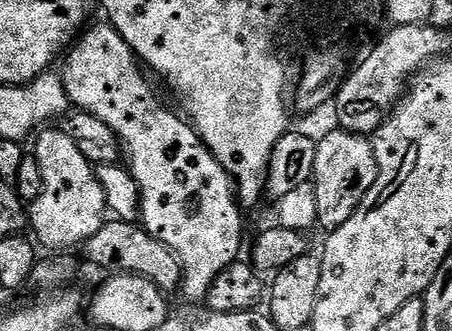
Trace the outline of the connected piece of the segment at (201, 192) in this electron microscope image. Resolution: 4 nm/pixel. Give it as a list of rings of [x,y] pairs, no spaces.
[[[104,25],[104,27],[95,27],[92,31],[90,31],[90,29],[84,30],[82,34],[78,36],[74,46],[66,52],[62,63],[63,71],[61,70],[61,78],[70,106],[80,111],[86,111],[88,115],[96,115],[101,121],[105,121],[105,125],[109,125],[109,129],[113,129],[113,133],[119,138],[119,146],[122,154],[125,156],[125,159],[128,159],[126,162],[129,164],[131,176],[135,178],[137,185],[139,186],[138,222],[141,224],[144,231],[151,234],[158,243],[164,243],[165,246],[178,257],[179,263],[183,267],[181,295],[184,295],[191,303],[202,304],[209,293],[209,285],[213,285],[213,281],[217,281],[219,274],[221,274],[229,265],[233,265],[237,262],[240,258],[239,250],[243,247],[242,213],[244,214],[244,212],[241,210],[241,204],[237,198],[237,188],[234,179],[232,179],[230,173],[215,160],[213,153],[205,144],[203,144],[202,139],[200,139],[198,133],[195,132],[195,128],[191,126],[190,122],[188,122],[186,118],[180,117],[178,114],[175,116],[174,113],[171,112],[157,96],[155,96],[154,89],[147,84],[146,77],[139,72],[140,64],[137,62],[135,52],[132,51],[130,45],[115,32],[114,27]]]

